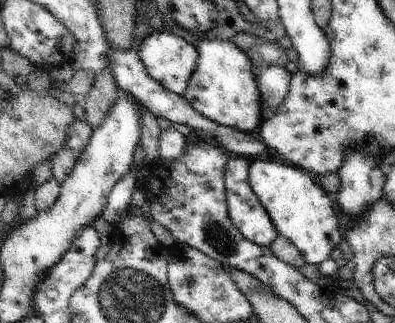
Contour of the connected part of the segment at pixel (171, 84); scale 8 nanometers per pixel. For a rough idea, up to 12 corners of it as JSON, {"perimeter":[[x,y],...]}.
{"perimeter":[[171,32],[142,39],[138,57],[154,81],[184,96],[198,51]]}

